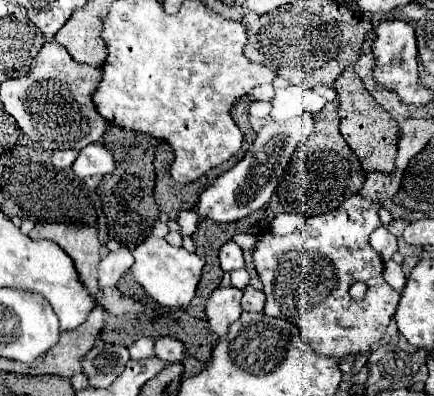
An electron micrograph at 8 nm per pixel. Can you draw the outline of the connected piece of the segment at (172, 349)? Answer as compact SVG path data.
M170 336L154 338L154 352L166 362L180 362L184 358L184 344Z

